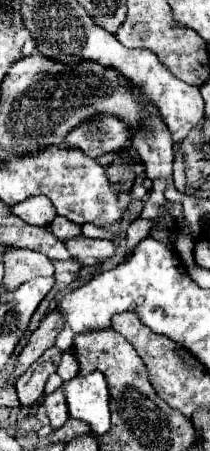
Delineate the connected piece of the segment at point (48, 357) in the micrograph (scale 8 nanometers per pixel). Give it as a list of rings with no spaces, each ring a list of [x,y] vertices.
[[[52,346],[18,378],[16,392],[18,392],[22,406],[28,406],[40,398],[40,394],[44,392],[44,384],[48,376],[56,372],[60,358],[62,358],[62,350]]]

